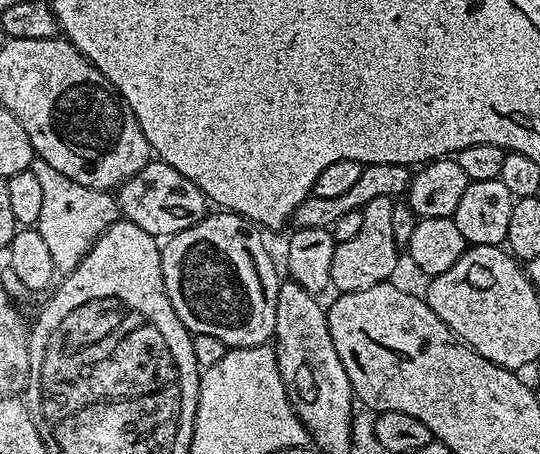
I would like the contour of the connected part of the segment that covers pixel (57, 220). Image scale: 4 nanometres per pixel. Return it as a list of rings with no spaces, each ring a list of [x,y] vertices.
[[[35,158],[30,164],[30,171],[36,173],[36,181],[40,184],[40,217],[36,224],[38,235],[44,237],[48,244],[55,272],[75,271],[94,242],[113,223],[119,222],[118,200],[108,197],[105,191],[97,191],[88,185],[72,181],[72,177],[64,177],[64,173],[52,169],[52,165],[43,159]]]

